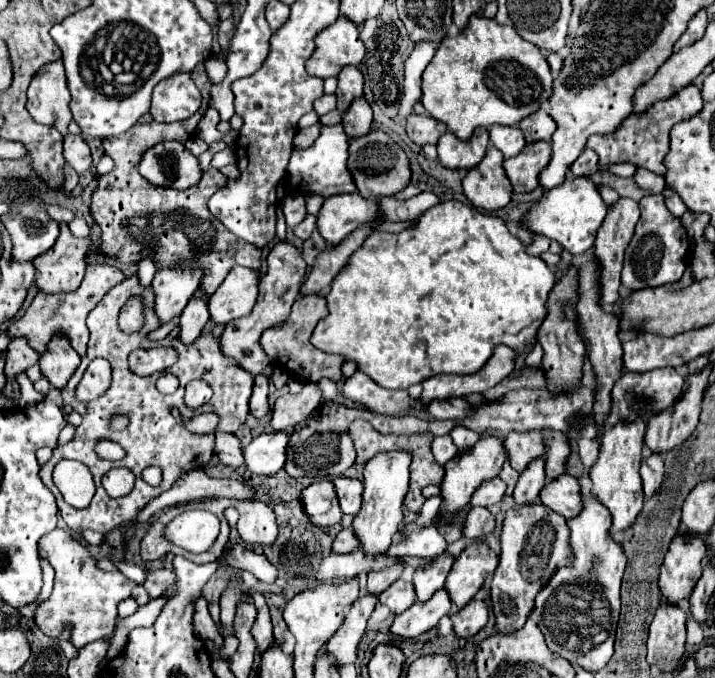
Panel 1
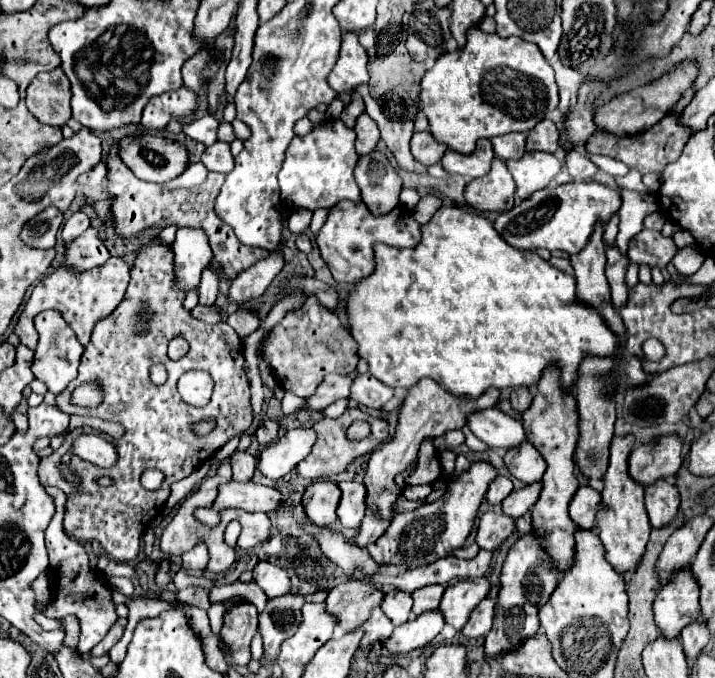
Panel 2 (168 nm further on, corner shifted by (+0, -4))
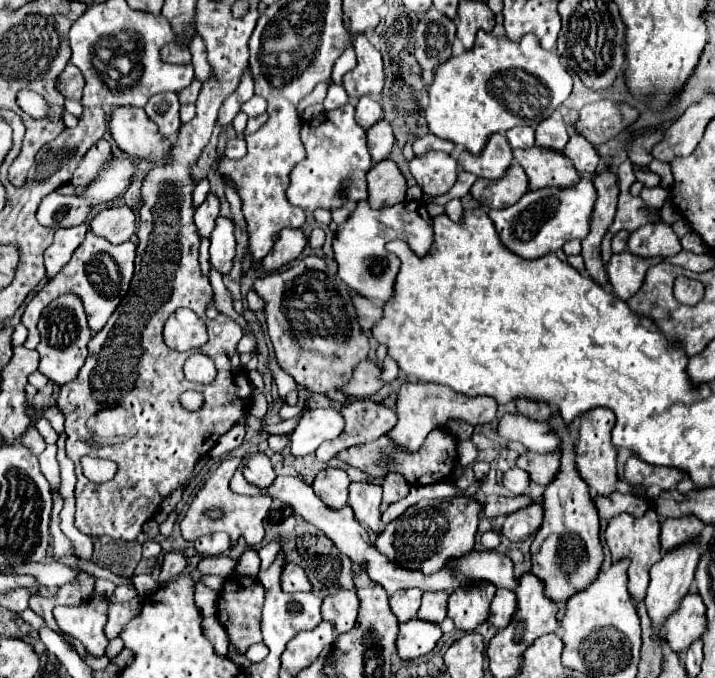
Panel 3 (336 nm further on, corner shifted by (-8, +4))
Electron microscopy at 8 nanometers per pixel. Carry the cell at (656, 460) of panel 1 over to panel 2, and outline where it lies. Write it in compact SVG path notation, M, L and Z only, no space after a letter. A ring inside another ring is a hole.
M655 481L645 487L645 507L653 527L667 525L679 509L679 491L671 481Z

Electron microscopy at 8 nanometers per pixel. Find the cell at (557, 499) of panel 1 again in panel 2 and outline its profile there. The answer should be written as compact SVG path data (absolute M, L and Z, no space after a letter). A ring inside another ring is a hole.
M581 485L573 495L569 505L569 517L581 529L591 529L595 523L595 513L601 509L601 497L589 485Z

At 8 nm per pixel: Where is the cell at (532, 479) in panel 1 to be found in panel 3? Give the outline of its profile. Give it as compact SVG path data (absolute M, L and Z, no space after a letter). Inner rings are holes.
M489 495L483 503L483 517L493 519L499 515L507 515L513 513L525 505L531 503L531 497L527 495L519 495L519 497L499 497L499 495Z

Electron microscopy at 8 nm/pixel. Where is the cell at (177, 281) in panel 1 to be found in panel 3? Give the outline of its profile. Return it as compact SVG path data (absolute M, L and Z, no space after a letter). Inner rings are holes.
M207 193L207 199L195 211L195 225L201 237L209 237L219 215L219 197L215 193Z

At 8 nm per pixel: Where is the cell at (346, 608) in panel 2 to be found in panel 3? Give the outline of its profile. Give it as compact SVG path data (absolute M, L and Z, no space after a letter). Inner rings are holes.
M355 589L339 591L337 595L327 595L321 605L321 617L329 621L337 633L347 633L353 629L357 619L359 599L355 595Z

